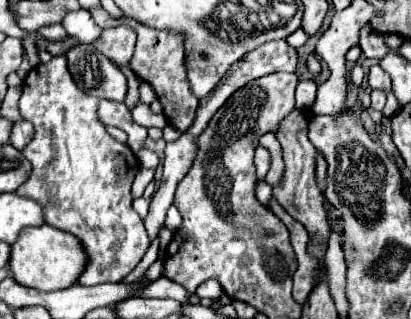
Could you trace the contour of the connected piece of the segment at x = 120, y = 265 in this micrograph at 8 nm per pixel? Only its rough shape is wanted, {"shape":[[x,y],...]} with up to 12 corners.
{"shape":[[64,55],[32,67],[16,193],[80,239],[80,287],[122,281],[150,247],[140,167]]}

